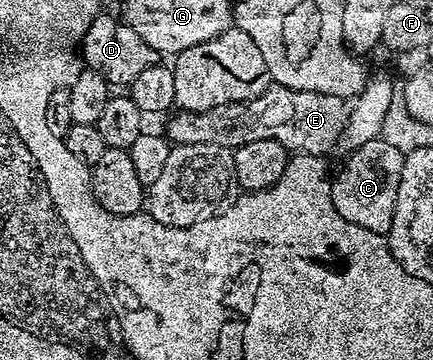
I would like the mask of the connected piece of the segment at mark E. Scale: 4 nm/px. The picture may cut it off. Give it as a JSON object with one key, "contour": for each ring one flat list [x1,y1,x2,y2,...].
{"contour":[[270,82,254,100,217,104,203,112,175,111,175,116,166,124,164,135,171,145,211,144,231,150,244,146,244,142,272,138,280,142,287,153,325,157,349,122,350,107,340,96,289,88,285,82]]}

